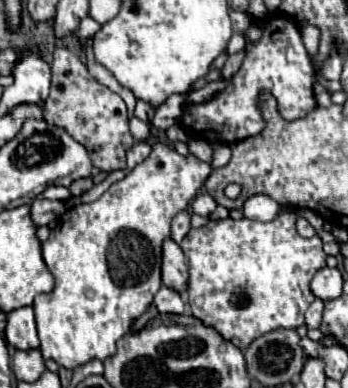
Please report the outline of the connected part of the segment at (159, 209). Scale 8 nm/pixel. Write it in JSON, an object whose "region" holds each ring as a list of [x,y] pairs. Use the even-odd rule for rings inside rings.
{"region":[[[152,144],[150,156],[132,172],[128,172],[126,178],[114,182],[96,202],[72,206],[58,218],[50,238],[42,244],[44,262],[56,284],[50,294],[38,294],[32,304],[44,360],[52,358],[60,366],[74,370],[92,358],[104,360],[106,356],[114,356],[116,342],[130,330],[134,318],[146,312],[154,294],[162,286],[162,242],[170,236],[172,218],[180,210],[188,208],[210,172],[210,164],[190,154],[180,156],[168,144]]]}

